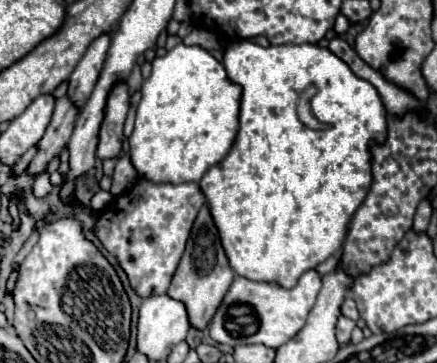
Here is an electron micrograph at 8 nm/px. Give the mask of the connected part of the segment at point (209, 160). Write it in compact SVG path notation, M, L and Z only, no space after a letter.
M178 44L164 56L152 60L152 74L142 84L142 98L136 108L136 126L130 138L130 158L134 168L152 182L200 182L208 168L230 152L238 132L242 88L230 82L226 68L202 46Z

